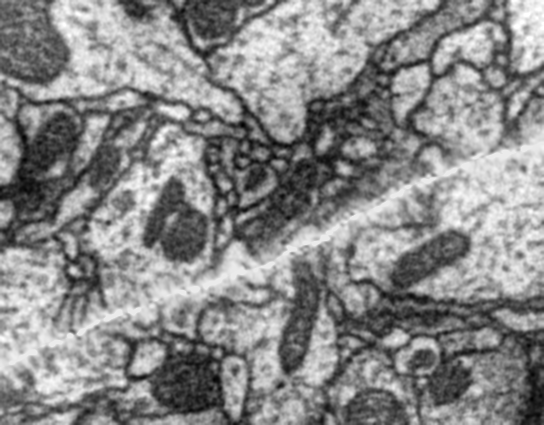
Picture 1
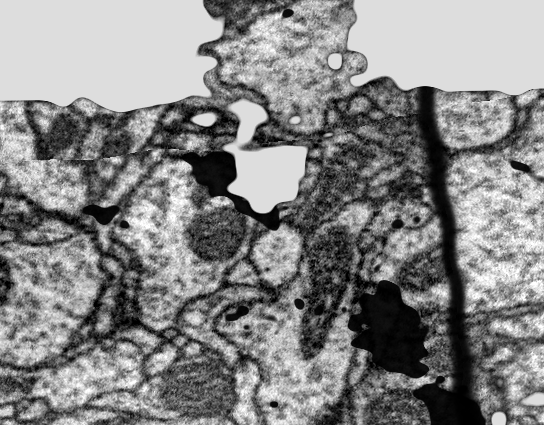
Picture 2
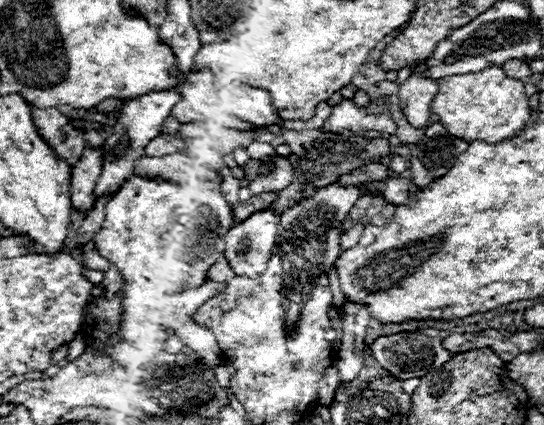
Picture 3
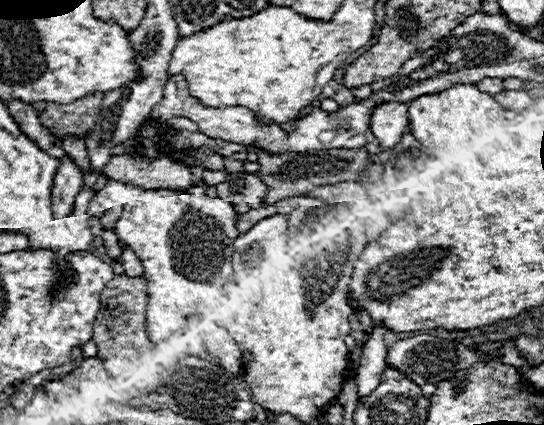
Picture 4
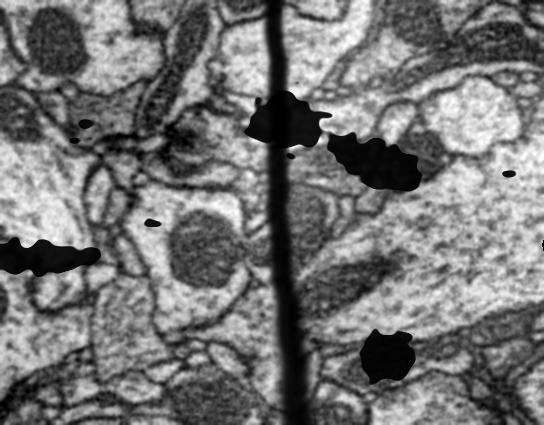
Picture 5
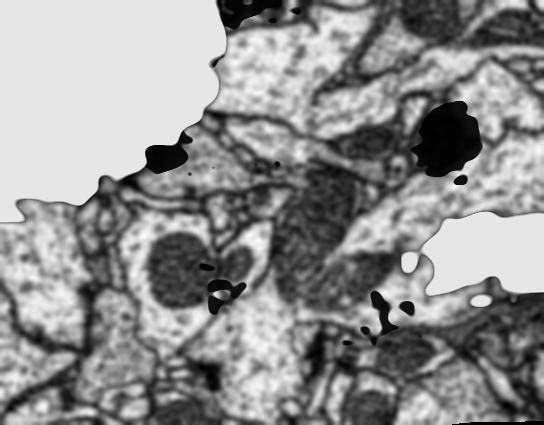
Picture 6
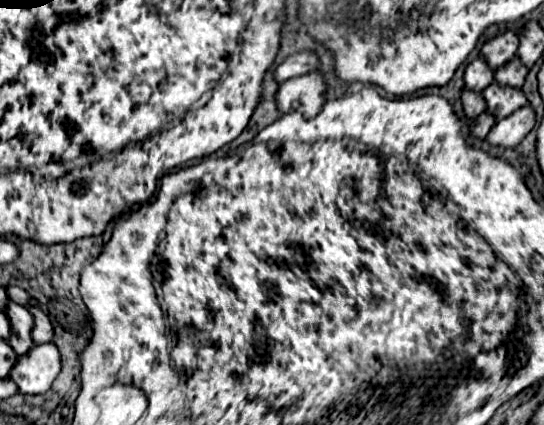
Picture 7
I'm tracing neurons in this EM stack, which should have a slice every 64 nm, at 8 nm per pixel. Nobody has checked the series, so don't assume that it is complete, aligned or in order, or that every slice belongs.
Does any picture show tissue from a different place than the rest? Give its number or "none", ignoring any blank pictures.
7

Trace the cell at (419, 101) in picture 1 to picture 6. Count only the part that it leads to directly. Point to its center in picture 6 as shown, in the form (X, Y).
(414, 109)

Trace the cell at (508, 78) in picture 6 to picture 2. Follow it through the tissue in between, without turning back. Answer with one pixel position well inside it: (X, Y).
(466, 115)

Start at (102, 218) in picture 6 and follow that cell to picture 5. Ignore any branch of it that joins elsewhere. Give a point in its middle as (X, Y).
(118, 202)

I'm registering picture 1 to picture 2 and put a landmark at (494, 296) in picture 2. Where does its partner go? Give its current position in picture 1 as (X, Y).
(508, 292)

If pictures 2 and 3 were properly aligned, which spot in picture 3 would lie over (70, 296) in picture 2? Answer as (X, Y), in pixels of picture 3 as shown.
(47, 308)

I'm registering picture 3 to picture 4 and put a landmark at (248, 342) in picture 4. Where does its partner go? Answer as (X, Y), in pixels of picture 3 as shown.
(227, 340)

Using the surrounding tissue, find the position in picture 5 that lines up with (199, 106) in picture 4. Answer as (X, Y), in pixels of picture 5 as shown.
(249, 99)

